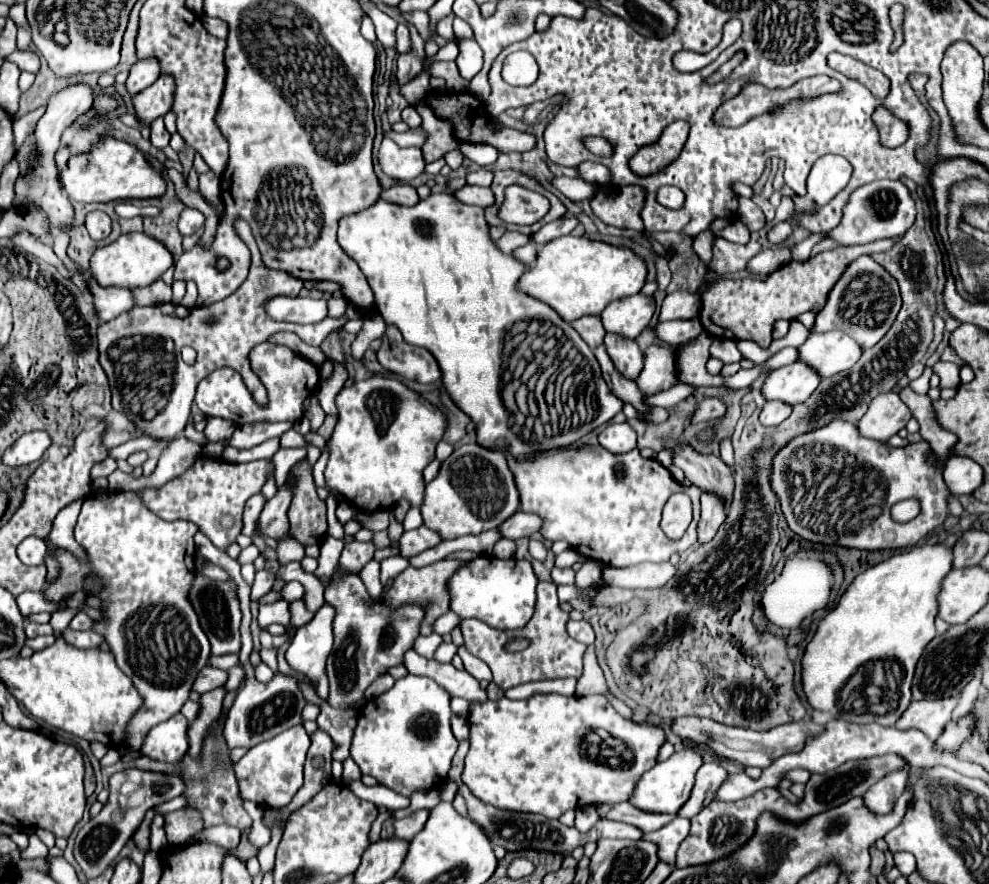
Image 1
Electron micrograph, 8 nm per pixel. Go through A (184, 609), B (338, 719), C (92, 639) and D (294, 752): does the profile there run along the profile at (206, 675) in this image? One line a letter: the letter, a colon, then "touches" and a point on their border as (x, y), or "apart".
A: touches (197, 675)
B: apart
C: apart
D: apart

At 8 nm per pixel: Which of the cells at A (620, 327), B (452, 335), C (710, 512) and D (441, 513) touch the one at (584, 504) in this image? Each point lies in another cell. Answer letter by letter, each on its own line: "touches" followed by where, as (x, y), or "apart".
A: apart
B: touches (510, 450)
C: touches (699, 519)
D: touches (512, 474)

